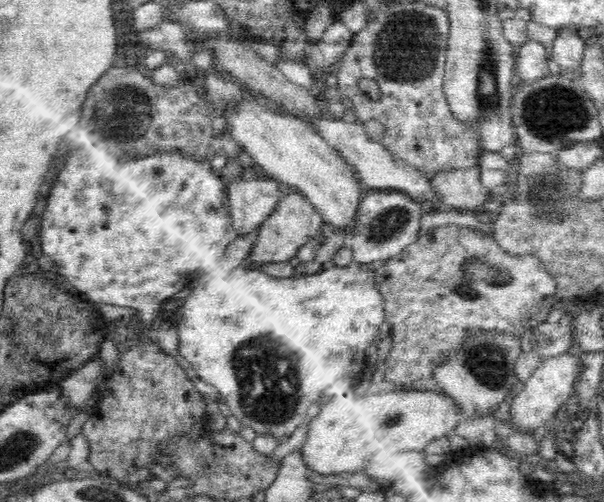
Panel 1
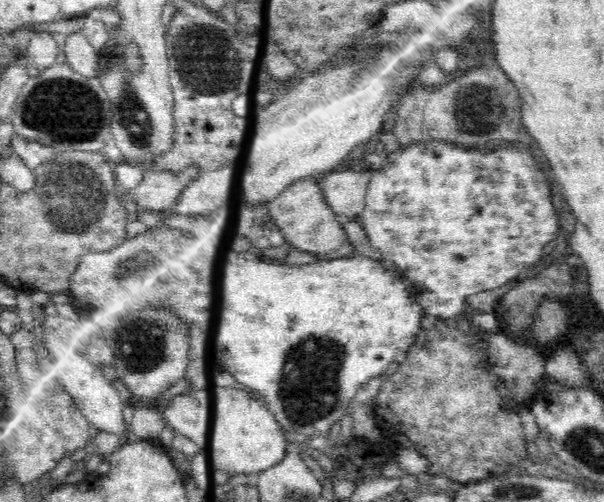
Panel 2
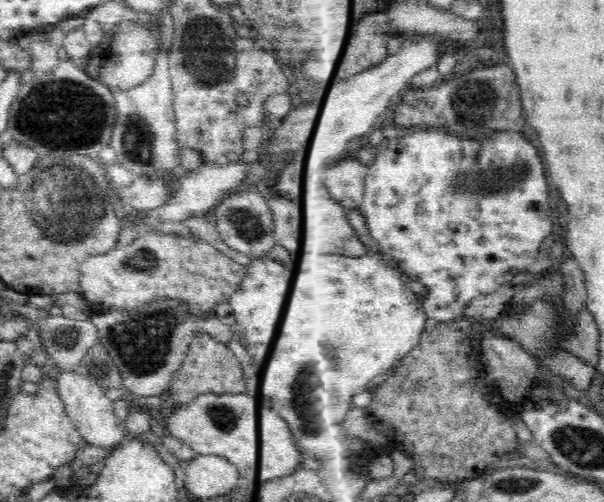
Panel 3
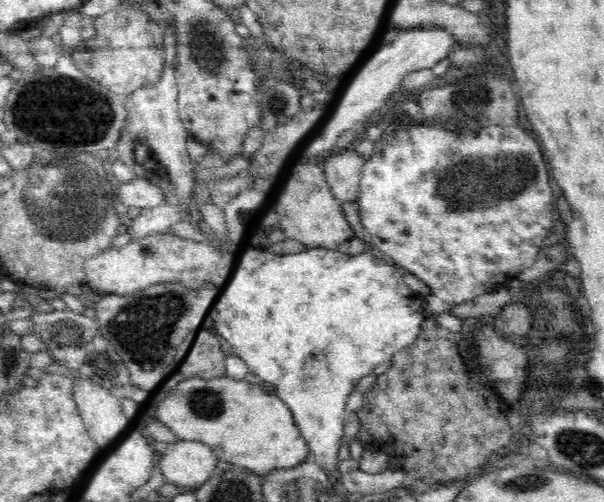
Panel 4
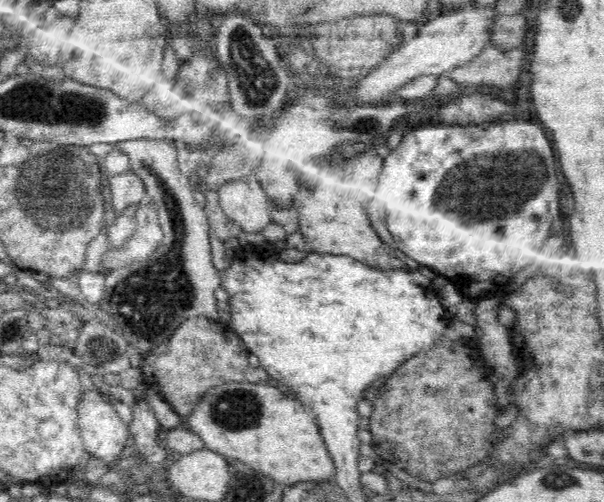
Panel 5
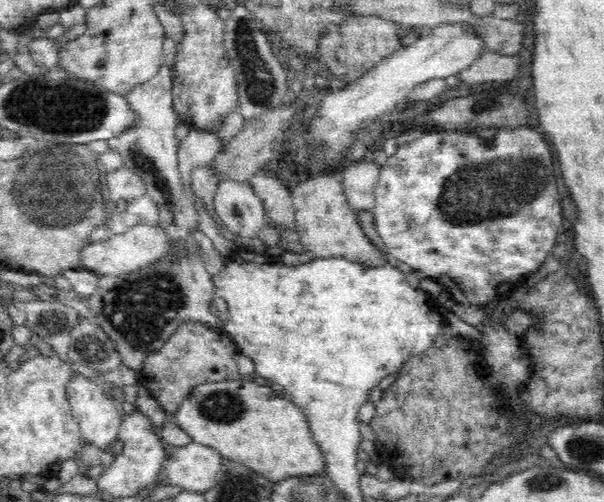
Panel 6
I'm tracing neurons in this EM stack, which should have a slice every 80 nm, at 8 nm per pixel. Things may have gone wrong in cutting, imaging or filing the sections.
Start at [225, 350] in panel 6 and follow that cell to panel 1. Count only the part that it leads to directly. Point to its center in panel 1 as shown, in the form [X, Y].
[447, 285]

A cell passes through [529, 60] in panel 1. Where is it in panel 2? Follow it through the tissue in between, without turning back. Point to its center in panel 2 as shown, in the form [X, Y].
[80, 55]

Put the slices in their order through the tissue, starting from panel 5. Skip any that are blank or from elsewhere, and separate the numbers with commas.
5, 6, 4, 3, 2, 1

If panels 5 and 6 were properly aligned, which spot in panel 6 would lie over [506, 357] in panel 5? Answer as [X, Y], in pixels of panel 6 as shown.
[505, 356]

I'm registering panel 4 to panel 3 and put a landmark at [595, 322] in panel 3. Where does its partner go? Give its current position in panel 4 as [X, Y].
[596, 326]

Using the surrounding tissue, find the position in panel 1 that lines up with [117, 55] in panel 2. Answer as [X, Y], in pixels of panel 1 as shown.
[495, 51]

